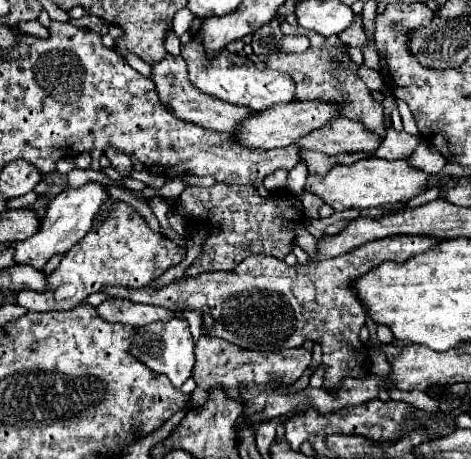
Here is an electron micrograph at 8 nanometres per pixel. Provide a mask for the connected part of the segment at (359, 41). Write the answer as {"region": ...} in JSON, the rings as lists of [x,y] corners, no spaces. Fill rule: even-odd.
{"region":[[[356,16],[354,26],[350,26],[350,30],[344,30],[340,34],[340,40],[344,42],[344,46],[356,46],[356,48],[364,48],[366,44],[366,36],[364,36],[364,24],[362,24],[362,16]]]}

